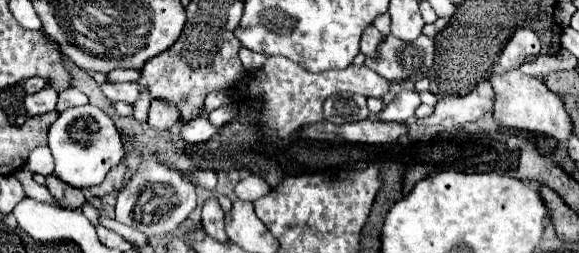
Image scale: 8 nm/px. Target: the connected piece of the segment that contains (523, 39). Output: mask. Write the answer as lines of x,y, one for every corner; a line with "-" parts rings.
519,28
515,34
509,38
505,48
499,54
499,66
501,70
513,70
519,68
529,56
539,54
539,38
533,30
529,28

